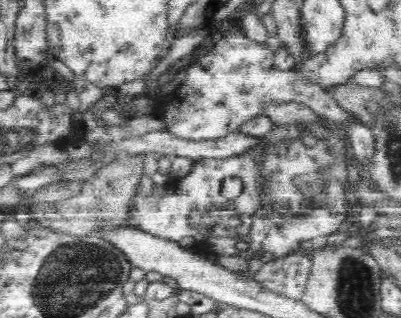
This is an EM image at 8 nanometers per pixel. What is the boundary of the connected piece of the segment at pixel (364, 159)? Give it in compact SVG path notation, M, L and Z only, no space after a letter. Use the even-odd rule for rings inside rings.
M232 30L224 36L214 39L214 45L208 54L200 56L198 62L187 69L187 75L177 92L181 92L181 101L165 111L164 120L168 125L168 132L179 137L185 137L193 141L199 139L219 139L226 135L235 133L245 121L253 116L259 116L263 111L265 101L292 101L310 107L317 115L325 117L325 120L340 125L346 130L347 138L350 140L350 149L356 155L357 164L365 176L370 176L370 169L375 165L375 152L377 151L377 140L374 131L363 126L349 115L347 110L339 107L333 98L325 92L325 89L317 83L307 79L299 69L279 71L273 68L274 52L266 43L254 43L244 34Z

